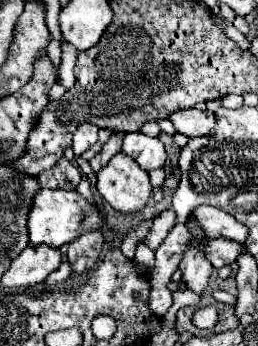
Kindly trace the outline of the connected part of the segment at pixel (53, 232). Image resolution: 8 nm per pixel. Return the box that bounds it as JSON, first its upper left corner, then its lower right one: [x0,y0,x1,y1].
[27,188,101,248]

